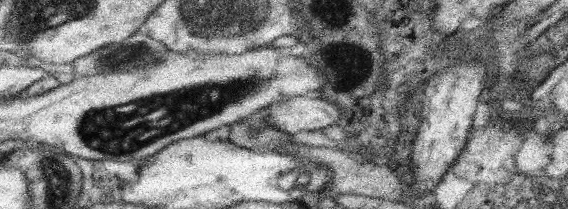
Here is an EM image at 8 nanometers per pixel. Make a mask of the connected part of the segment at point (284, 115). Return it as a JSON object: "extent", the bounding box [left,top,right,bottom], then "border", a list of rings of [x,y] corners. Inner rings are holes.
{"extent":[267,95,342,135],"border":[[[306,95],[270,104],[267,121],[290,135],[296,135],[300,131],[316,131],[330,127],[338,121],[340,115],[342,111],[338,109],[338,105],[314,95]]]}

